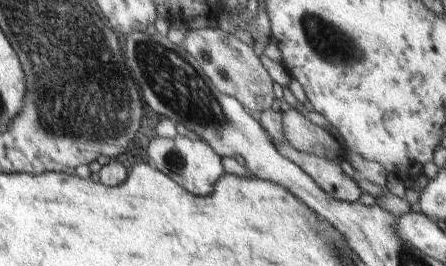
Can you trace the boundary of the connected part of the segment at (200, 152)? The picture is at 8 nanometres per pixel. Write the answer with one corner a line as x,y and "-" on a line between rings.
179,135
172,138
155,137
147,151
149,161
156,169
164,171
177,180
185,189
200,196
211,195
216,190
216,183
226,174
222,158
206,141
193,140

